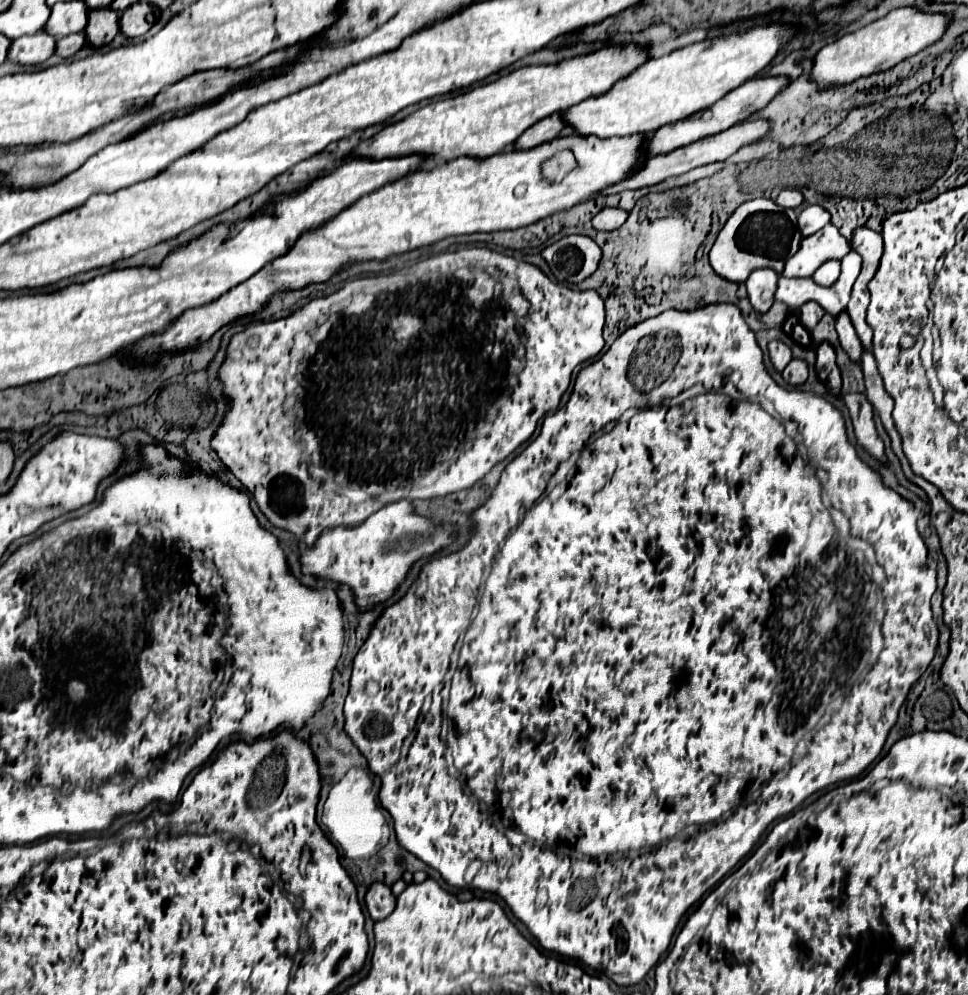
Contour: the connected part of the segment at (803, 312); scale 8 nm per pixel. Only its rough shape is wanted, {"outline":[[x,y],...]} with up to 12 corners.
{"outline":[[809,301],[799,309],[799,321],[813,329],[823,309]]}

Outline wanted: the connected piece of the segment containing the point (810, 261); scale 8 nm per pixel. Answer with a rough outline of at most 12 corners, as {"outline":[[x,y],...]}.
{"outline":[[831,223],[805,237],[783,277],[813,277],[827,261],[849,253]]}

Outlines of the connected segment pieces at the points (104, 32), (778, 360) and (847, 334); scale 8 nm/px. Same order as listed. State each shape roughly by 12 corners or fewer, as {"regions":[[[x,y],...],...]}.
{"regions":[[[89,11],[87,41],[109,43],[119,33],[119,11]],[[783,341],[769,343],[769,355],[777,371],[793,359]],[[837,317],[839,343],[853,363],[861,365],[863,347],[851,319]]]}

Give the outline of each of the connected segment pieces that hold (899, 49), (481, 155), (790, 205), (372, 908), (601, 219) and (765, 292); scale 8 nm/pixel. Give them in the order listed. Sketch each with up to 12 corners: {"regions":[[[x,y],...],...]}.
{"regions":[[[893,9],[813,57],[819,91],[939,41],[945,15]],[[649,59],[521,67],[385,125],[349,155],[485,159]],[[783,189],[775,199],[779,207],[795,209],[803,203],[799,191]],[[373,883],[365,903],[373,921],[395,909],[395,895],[383,883]],[[603,209],[593,217],[599,231],[619,229],[627,219],[623,209]],[[757,269],[747,279],[749,301],[757,313],[773,305],[779,275]]]}

